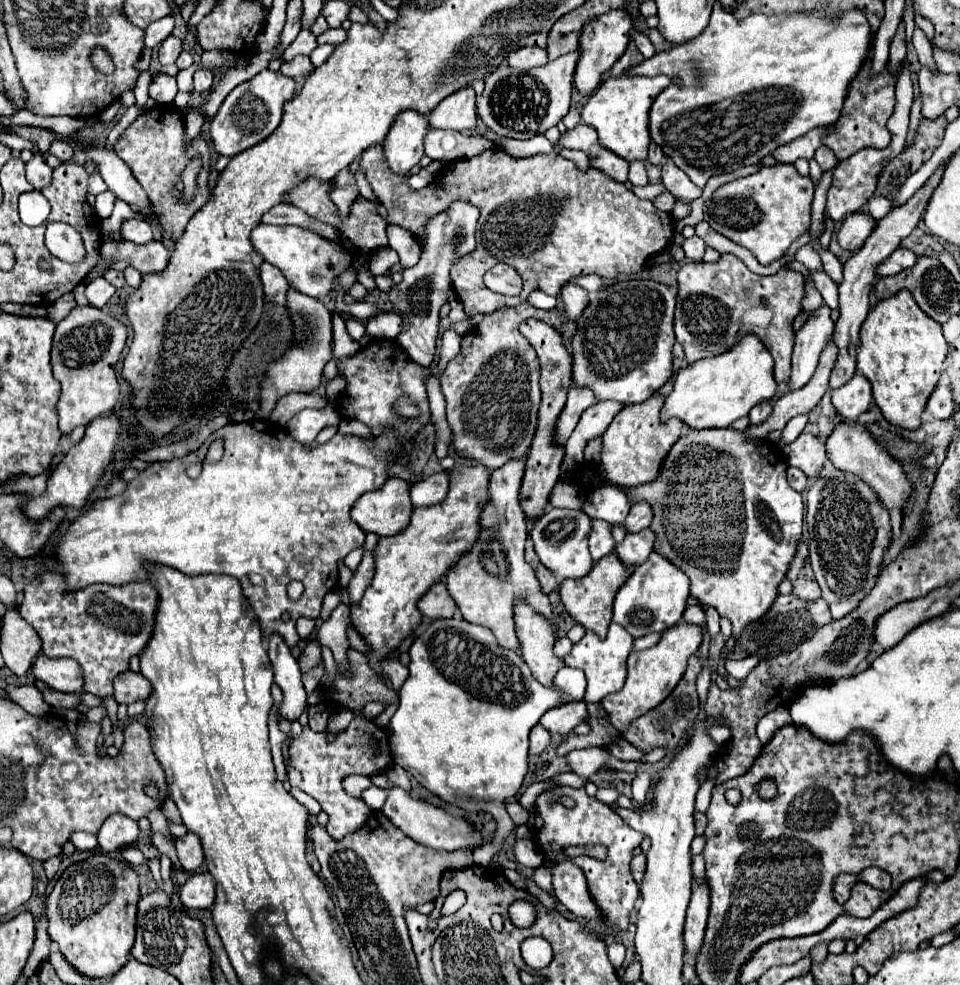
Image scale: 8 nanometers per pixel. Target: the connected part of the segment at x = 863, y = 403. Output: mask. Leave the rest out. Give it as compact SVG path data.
M856 374L848 384L832 390L832 404L844 420L856 420L872 404L870 382L862 374Z

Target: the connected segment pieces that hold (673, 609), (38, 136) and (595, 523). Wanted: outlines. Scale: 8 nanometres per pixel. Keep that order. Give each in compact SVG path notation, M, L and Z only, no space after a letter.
M652 552L650 558L640 564L626 584L618 590L614 600L614 622L624 626L634 638L646 636L650 632L664 632L666 628L678 624L686 610L686 600L690 596L688 576L672 566L666 558Z
M10 126L8 130L14 132L14 134L20 134L20 136L24 136L24 138L30 138L32 142L38 144L38 148L40 148L42 152L48 152L50 142L56 138L56 136L52 136L52 134L50 134L48 130L44 130L44 128L32 128L32 126Z
M592 520L592 532L590 532L590 554L592 560L598 562L602 556L610 554L614 550L614 540L610 534L612 526L604 520Z

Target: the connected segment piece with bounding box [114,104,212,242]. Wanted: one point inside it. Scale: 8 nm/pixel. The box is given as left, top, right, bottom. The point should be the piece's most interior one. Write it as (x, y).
(154, 147)

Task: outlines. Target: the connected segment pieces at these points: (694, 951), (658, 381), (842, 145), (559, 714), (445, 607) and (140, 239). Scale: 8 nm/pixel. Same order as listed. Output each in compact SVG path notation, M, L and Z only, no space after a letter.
M692 884L692 898L686 910L686 926L684 926L684 950L692 958L698 956L704 940L706 918L708 918L708 884Z
M622 280L622 282L616 282L612 286L602 288L596 296L598 296L598 300L590 300L586 310L578 318L576 334L570 340L570 346L572 346L572 386L588 386L596 394L596 400L618 400L622 404L644 402L656 390L660 390L666 384L666 380L674 374L672 372L672 346L676 342L676 338L674 338L674 306L676 306L676 298L674 298L674 294L670 292L670 288L666 284L654 282L654 280Z
M866 62L866 66L860 70L860 74L856 76L856 82L852 82L844 108L842 108L842 116L836 122L836 130L828 132L824 136L824 146L828 146L838 160L846 160L852 154L856 154L856 150L874 146L874 148L884 148L890 144L890 132L886 130L886 122L892 116L894 110L894 86L896 86L896 76L888 74L888 70L884 70L880 76L870 78L870 62Z
M574 702L574 704L564 704L560 708L552 708L548 710L542 718L540 724L548 730L548 732L556 732L556 734L568 734L574 730L574 726L582 724L588 720L588 710L586 710L586 702Z
M444 582L434 584L418 602L418 608L424 616L436 620L436 618L452 618L452 614L456 612L456 602L452 600L452 596L446 590Z
M132 218L132 220L124 220L122 228L120 228L120 236L124 240L130 240L134 244L148 244L152 242L152 230L150 224L142 218Z

